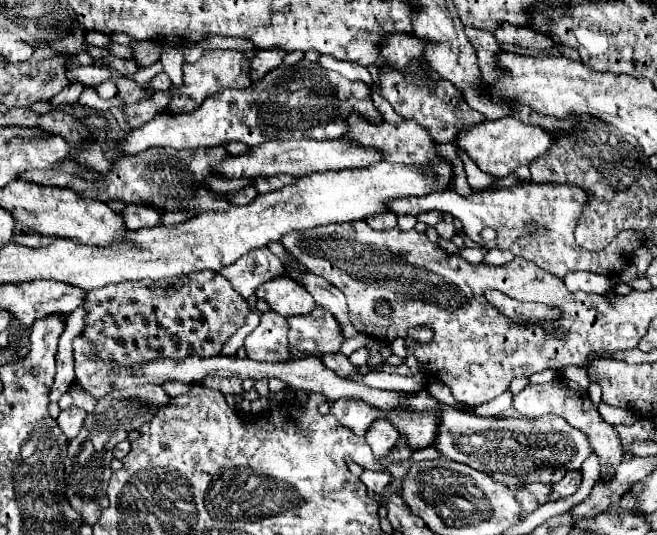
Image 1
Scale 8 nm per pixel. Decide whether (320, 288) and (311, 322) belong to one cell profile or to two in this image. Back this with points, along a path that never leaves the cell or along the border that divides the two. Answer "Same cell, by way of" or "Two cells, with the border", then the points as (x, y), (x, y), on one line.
Two cells, with the border (317, 306), (327, 309), (336, 318), (336, 321), (340, 326), (341, 332), (343, 333), (343, 336), (345, 336), (345, 340)

